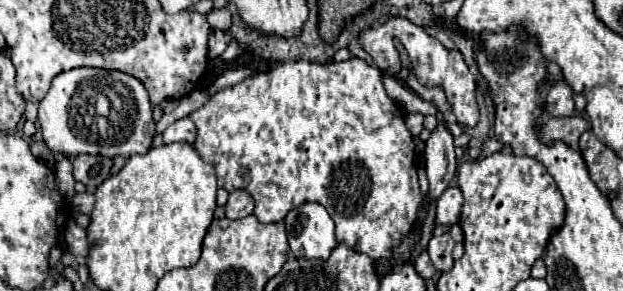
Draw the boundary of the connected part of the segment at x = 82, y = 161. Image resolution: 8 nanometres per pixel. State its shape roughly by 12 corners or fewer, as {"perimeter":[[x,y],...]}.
{"perimeter":[[98,154],[76,156],[74,180],[92,194],[110,176],[114,160]]}

